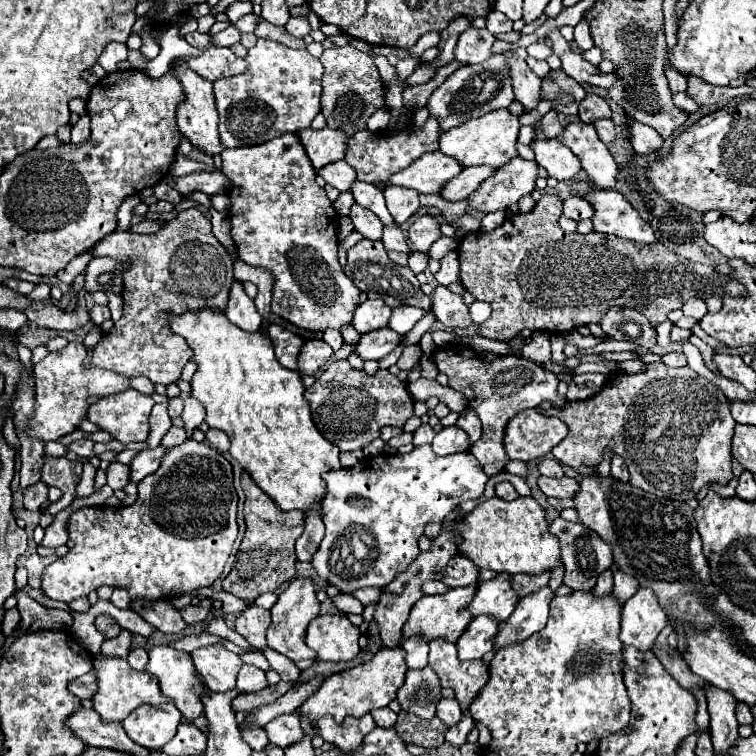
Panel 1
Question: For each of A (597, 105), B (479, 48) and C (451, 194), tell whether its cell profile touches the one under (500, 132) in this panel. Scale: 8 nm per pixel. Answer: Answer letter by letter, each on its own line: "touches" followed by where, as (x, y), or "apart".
A: apart
B: apart
C: touches (480, 165)

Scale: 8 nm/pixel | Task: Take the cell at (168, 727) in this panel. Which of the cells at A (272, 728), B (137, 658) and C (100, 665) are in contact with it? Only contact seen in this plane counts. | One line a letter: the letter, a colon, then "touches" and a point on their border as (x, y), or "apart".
A: apart
B: apart
C: touches (142, 704)

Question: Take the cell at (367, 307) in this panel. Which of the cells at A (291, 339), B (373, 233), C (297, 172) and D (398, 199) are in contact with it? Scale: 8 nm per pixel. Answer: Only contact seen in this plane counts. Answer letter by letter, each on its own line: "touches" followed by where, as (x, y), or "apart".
A: apart
B: apart
C: touches (353, 313)
D: apart

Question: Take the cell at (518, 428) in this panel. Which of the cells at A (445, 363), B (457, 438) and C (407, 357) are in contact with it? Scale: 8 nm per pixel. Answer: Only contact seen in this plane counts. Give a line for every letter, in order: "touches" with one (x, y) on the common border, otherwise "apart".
A: touches (507, 423)
B: apart
C: apart

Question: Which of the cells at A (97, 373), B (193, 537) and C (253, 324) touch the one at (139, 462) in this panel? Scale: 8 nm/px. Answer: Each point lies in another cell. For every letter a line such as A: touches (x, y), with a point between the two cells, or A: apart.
A: apart
B: touches (157, 469)
C: apart

